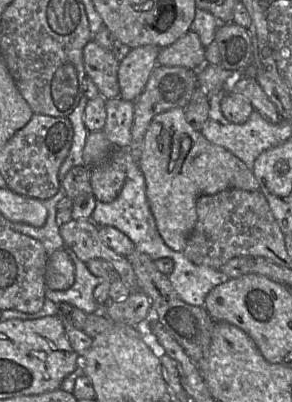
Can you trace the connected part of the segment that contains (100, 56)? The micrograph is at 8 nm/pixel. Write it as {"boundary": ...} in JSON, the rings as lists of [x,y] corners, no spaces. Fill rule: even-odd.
{"boundary":[[[94,38],[83,49],[84,69],[97,86],[99,95],[107,99],[119,98],[119,61],[112,50],[101,47]]]}

